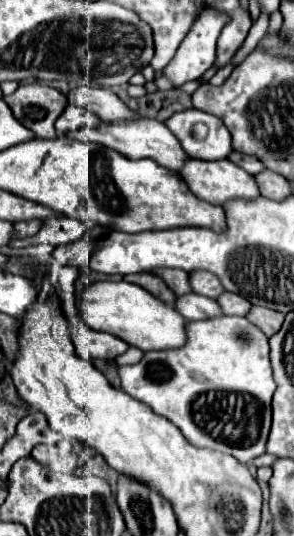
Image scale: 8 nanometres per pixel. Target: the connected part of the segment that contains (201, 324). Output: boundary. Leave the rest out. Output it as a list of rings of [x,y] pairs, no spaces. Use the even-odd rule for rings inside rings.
[[[219,317],[187,323],[187,347],[167,351],[147,351],[135,365],[117,367],[121,389],[133,399],[149,405],[157,415],[169,419],[183,437],[195,447],[205,447],[233,455],[249,465],[255,457],[265,453],[267,435],[271,429],[271,399],[275,393],[275,379],[269,363],[269,343],[245,317]]]

